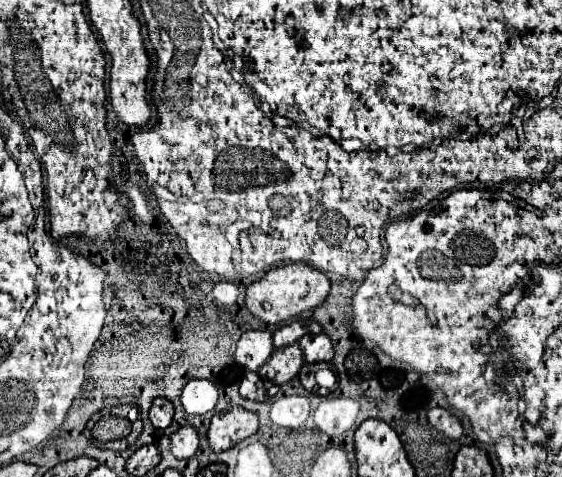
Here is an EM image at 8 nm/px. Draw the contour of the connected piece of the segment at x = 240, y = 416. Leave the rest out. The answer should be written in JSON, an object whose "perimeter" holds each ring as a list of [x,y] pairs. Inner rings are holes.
{"perimeter":[[[243,407],[221,411],[211,419],[211,427],[209,427],[211,449],[213,451],[231,449],[239,441],[253,435],[257,429],[259,429],[257,413]]]}

